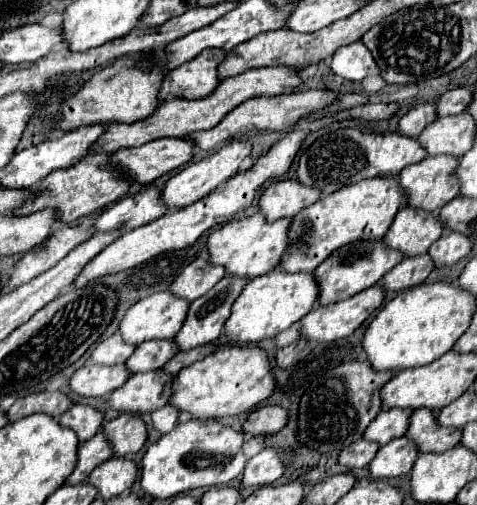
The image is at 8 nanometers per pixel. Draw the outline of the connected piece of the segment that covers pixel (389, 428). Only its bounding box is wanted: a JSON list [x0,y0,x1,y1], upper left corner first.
[364,410,414,444]

